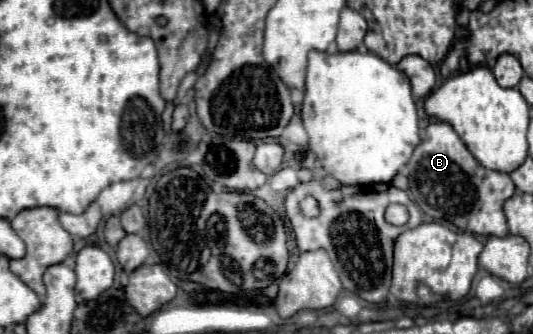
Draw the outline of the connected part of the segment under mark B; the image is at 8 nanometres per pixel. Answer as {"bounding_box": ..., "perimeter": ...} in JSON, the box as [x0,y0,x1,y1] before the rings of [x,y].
{"bounding_box":[409,121,515,235],"perimeter":[[[445,121],[429,123],[425,139],[415,147],[409,167],[409,195],[423,213],[435,221],[449,221],[461,231],[475,235],[507,235],[503,203],[513,197],[515,185],[509,175],[485,169],[465,147],[461,137]]]}

